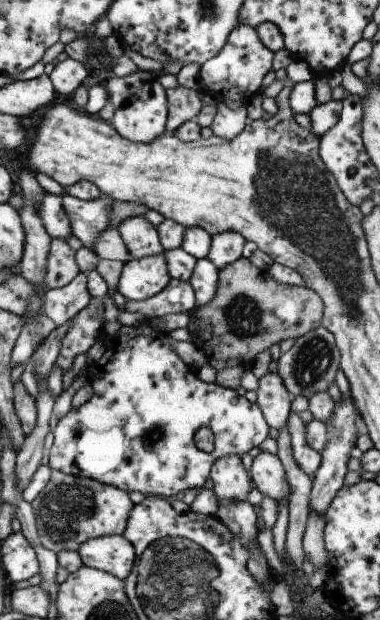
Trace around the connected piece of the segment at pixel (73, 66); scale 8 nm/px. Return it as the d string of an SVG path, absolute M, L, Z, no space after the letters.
M61 57L49 77L58 95L70 95L82 85L87 75L83 63L72 58Z

